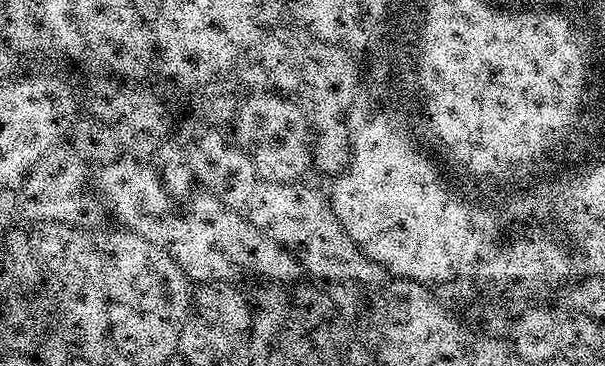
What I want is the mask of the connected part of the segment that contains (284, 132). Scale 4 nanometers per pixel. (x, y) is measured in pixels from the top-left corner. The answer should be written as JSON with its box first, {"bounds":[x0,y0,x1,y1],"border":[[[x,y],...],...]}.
{"bounds":[231,93,314,183],"border":[[[248,93],[240,100],[231,130],[236,130],[234,142],[254,161],[258,173],[275,183],[299,183],[308,170],[313,170],[312,144],[314,132],[307,114],[299,102],[280,93]]]}

